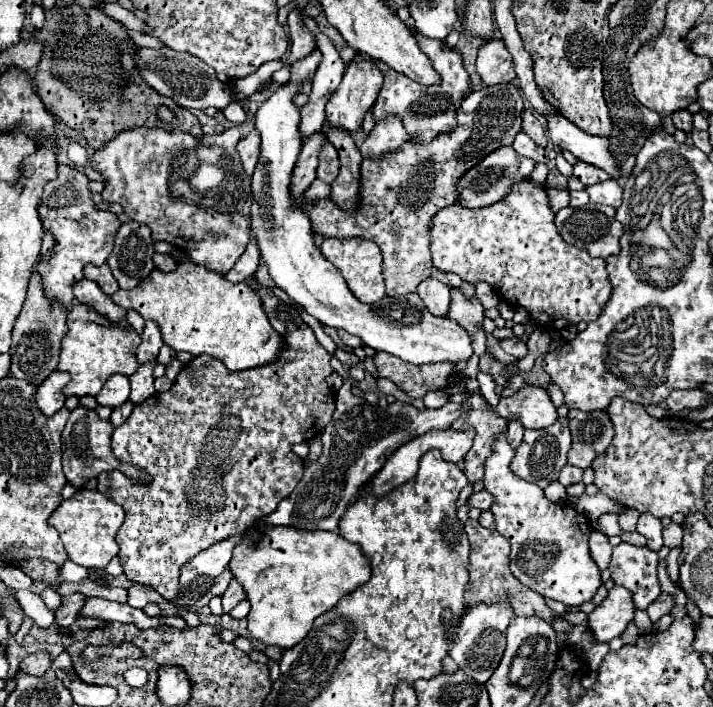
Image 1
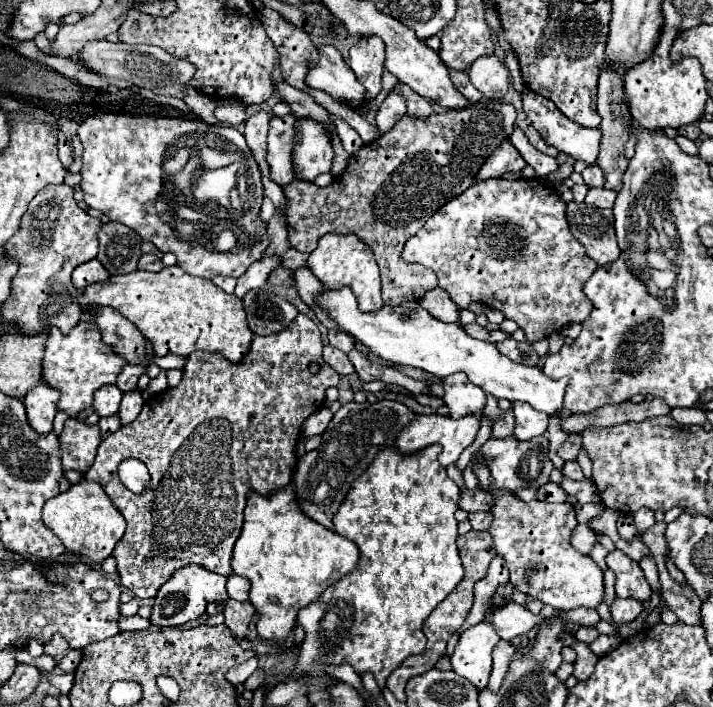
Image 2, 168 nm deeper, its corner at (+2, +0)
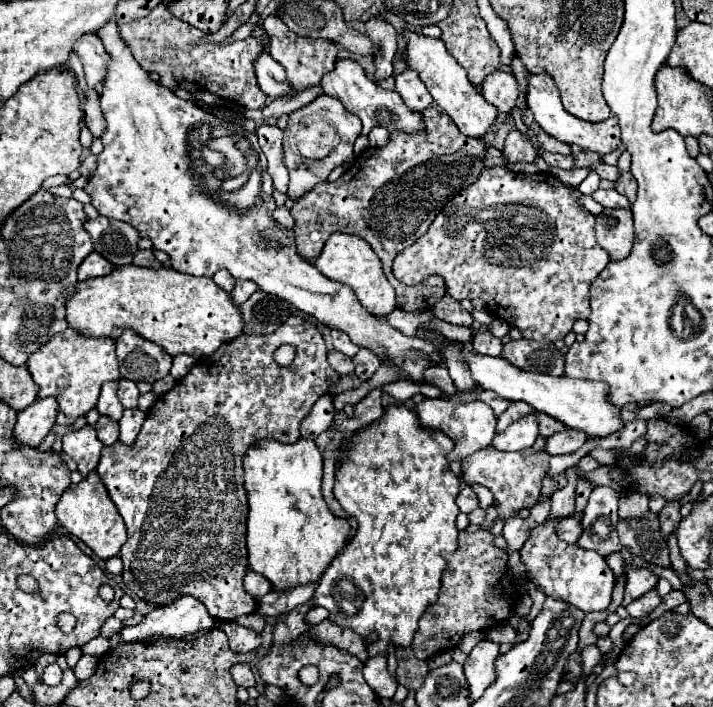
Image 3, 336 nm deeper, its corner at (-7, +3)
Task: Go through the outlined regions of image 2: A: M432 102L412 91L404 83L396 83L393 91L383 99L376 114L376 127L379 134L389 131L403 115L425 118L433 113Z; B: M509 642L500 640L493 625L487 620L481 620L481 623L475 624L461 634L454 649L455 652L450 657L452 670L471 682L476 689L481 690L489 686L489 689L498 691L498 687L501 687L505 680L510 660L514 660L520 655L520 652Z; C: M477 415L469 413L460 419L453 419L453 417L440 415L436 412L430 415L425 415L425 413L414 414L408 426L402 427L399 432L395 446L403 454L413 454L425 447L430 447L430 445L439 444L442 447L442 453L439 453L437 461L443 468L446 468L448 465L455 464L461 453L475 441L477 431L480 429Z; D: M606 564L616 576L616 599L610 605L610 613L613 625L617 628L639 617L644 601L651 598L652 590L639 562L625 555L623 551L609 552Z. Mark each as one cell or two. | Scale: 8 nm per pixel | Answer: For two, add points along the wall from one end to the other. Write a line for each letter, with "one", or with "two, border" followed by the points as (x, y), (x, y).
A: two, border (394, 90), (396, 89), (403, 95), (408, 113)
B: two, border (499, 639), (491, 651), (492, 662), (487, 681), (488, 685)
C: one
D: two, border (616, 598), (631, 597), (636, 598), (642, 603)

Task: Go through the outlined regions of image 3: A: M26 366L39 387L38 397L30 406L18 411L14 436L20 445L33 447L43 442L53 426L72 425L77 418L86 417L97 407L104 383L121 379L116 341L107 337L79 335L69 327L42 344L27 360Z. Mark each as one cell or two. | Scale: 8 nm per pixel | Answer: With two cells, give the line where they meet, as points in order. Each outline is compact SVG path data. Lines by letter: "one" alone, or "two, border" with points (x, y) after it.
A: two, border (38, 397), (50, 395), (57, 402), (56, 424)

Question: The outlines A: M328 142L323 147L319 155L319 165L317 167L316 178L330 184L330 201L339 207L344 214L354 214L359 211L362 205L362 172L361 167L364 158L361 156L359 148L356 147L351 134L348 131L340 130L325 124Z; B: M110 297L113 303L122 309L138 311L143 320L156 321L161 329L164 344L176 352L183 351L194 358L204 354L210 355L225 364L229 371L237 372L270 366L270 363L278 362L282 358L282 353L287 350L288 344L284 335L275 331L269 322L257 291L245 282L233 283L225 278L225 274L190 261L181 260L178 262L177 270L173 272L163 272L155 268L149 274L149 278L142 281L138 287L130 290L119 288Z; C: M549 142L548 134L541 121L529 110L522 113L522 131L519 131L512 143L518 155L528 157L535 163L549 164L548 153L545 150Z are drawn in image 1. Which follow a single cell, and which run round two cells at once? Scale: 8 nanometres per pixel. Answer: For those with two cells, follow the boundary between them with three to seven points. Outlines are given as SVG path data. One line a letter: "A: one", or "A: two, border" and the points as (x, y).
A: two, border (328, 142), (334, 147), (339, 159), (338, 172), (330, 184)
B: one
C: two, border (522, 131), (533, 140), (544, 148)

